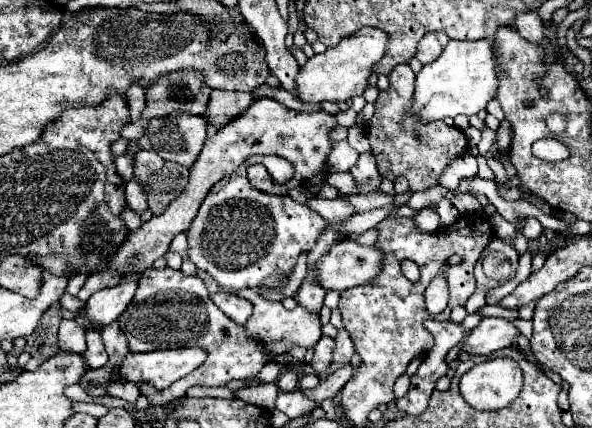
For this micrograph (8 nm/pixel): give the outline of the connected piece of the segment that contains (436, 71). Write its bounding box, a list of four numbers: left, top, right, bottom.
[409,40,497,122]

